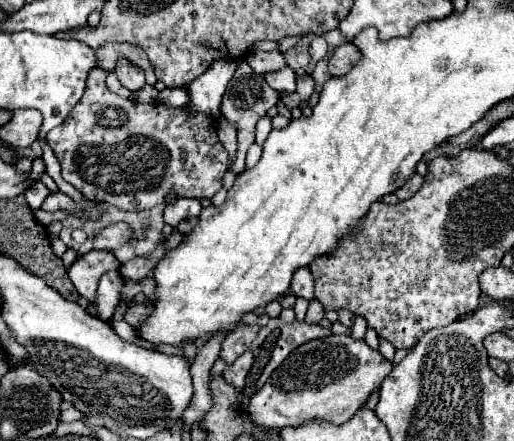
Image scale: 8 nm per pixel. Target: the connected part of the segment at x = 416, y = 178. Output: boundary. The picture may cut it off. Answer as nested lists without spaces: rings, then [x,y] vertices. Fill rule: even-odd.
[[[413,174],[401,188],[397,188],[399,192],[395,192],[397,194],[397,198],[399,200],[403,200],[403,198],[407,198],[407,196],[413,196],[419,188],[421,188],[421,184],[423,184],[423,176],[419,176],[419,174]]]

